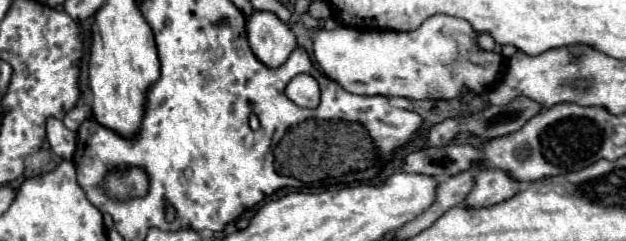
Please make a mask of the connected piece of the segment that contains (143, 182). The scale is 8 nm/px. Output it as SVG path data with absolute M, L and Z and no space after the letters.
M130 167L130 171L110 171L106 183L108 195L114 201L126 201L146 195L150 179L146 179L146 171L142 171L142 167Z

